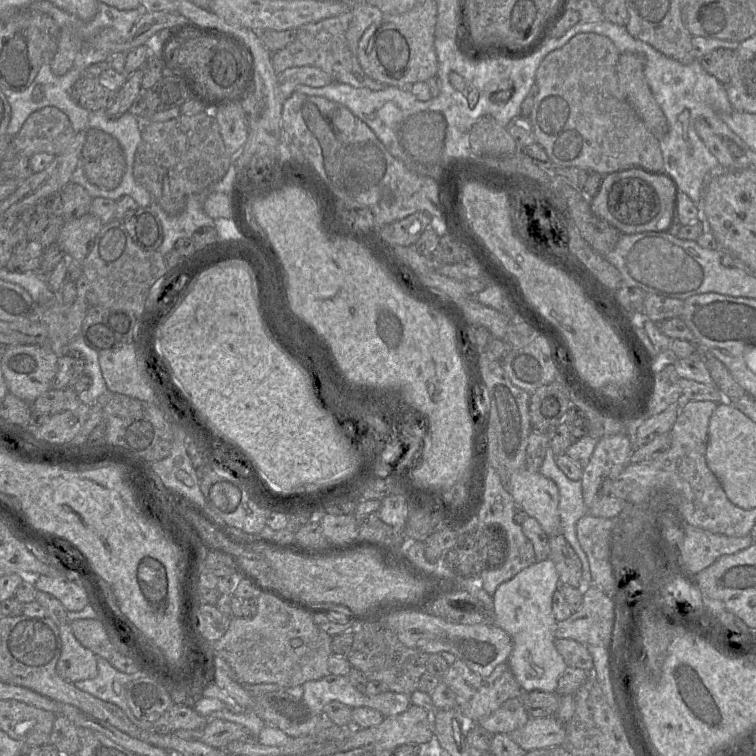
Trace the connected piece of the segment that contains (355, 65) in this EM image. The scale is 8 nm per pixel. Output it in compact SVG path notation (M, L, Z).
M365 1L349 4L346 12L318 22L307 23L297 28L295 40L285 48L272 53L271 63L277 75L288 68L312 66L328 74L333 82L349 84L354 88L368 88L372 91L383 90L389 86L369 78L357 59L358 42L364 31L383 13Z

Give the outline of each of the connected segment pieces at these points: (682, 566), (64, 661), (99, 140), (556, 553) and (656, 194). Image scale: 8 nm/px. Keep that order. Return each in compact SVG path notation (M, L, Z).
M684 524L684 539L678 550L680 577L694 576L711 566L721 556L735 554L755 541L749 535L729 537Z
M71 622L59 626L61 654L57 674L68 682L95 678L98 675L97 655L84 647L75 637Z
M88 128L82 157L85 175L92 184L105 190L114 190L120 185L126 159L116 138L102 130Z
M563 535L549 537L549 557L559 576L560 585L579 588L582 578L581 561Z
M641 170L616 171L603 176L598 193L590 198L592 213L616 228L621 234L665 232L671 220L674 188L664 176L652 176Z

